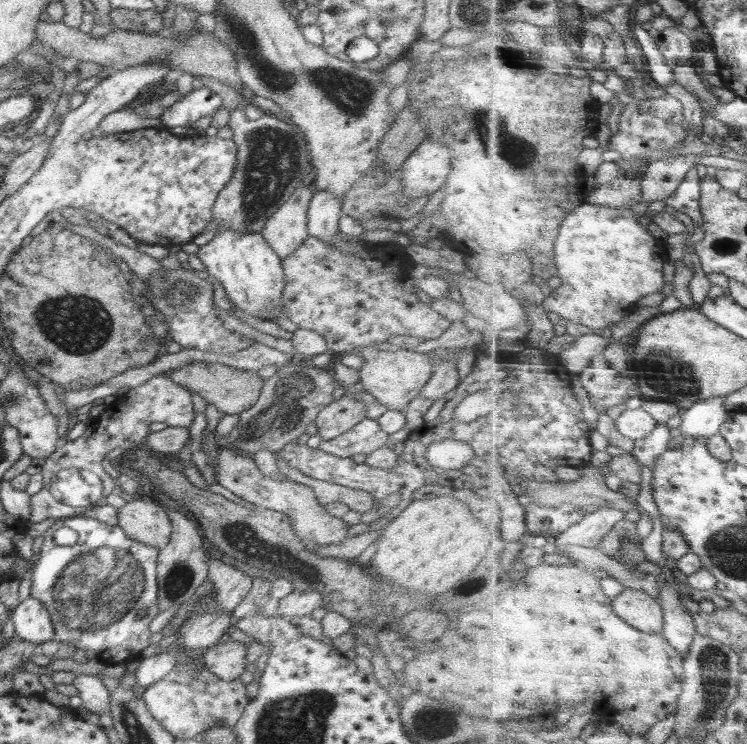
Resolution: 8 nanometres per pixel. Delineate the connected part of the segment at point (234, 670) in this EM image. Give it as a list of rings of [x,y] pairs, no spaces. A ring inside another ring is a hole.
[[[230,639],[226,643],[210,646],[202,654],[202,662],[218,678],[232,682],[238,680],[246,668],[246,650],[246,644]]]

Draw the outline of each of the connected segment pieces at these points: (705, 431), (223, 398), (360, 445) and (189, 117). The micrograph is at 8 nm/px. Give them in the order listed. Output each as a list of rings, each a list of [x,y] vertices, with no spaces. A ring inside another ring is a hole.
[[[728,396],[710,398],[705,401],[698,401],[697,405],[687,408],[682,413],[681,434],[692,436],[694,440],[712,438],[720,434],[722,426],[728,418],[729,411],[726,406]]]
[[[188,362],[164,374],[172,381],[186,387],[192,393],[198,393],[208,403],[212,403],[220,412],[225,414],[240,414],[248,410],[259,398],[264,380],[258,371],[249,371],[234,368],[228,365],[213,362]]]
[[[366,417],[340,436],[321,440],[318,448],[340,458],[352,458],[354,454],[368,456],[373,450],[386,446],[388,437],[376,419]]]
[[[197,84],[186,96],[164,108],[159,118],[167,129],[179,126],[192,127],[196,120],[212,116],[222,104],[219,94]]]

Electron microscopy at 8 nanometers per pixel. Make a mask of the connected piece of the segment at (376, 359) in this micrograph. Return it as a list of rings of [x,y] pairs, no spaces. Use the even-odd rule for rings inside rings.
[[[378,346],[362,347],[357,353],[363,360],[362,368],[359,370],[359,380],[364,390],[372,394],[380,403],[385,404],[388,409],[404,410],[413,398],[419,396],[420,389],[432,375],[433,365],[428,353],[396,348],[387,351],[378,349]]]

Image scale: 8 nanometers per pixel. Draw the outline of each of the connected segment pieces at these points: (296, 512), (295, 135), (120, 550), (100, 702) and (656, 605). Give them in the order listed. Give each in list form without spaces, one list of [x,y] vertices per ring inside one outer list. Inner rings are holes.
[[[219,445],[216,468],[217,484],[230,490],[234,495],[248,503],[257,505],[260,509],[269,509],[288,514],[291,517],[292,528],[305,543],[316,540],[319,546],[334,545],[348,538],[349,525],[339,519],[330,517],[325,508],[316,503],[313,491],[305,485],[294,481],[279,482],[264,477],[252,456],[238,453],[232,448]]]
[[[243,107],[232,109],[229,127],[234,133],[233,142],[237,147],[236,168],[234,176],[220,190],[213,204],[213,218],[216,227],[198,234],[191,242],[199,247],[214,238],[222,230],[234,230],[245,234],[261,234],[270,215],[294,192],[302,182],[309,180],[314,166],[311,162],[310,148],[300,130],[283,117],[264,114],[257,120],[249,120]]]
[[[82,515],[57,520],[43,538],[38,561],[32,569],[30,594],[46,608],[54,627],[53,639],[82,650],[92,650],[106,665],[138,659],[142,650],[151,644],[148,626],[160,614],[156,572],[159,550],[130,539],[118,525],[112,526]],[[63,526],[72,528],[78,535],[74,546],[59,546],[53,541],[54,532]]]
[[[77,673],[75,685],[86,710],[99,716],[110,711],[110,692],[98,676]]]
[[[626,588],[613,598],[613,608],[625,622],[650,634],[663,634],[666,627],[665,610],[652,594],[640,589]]]

